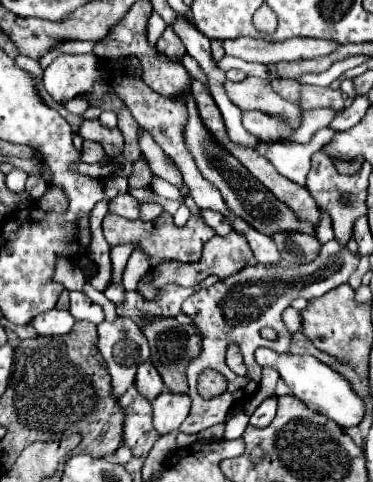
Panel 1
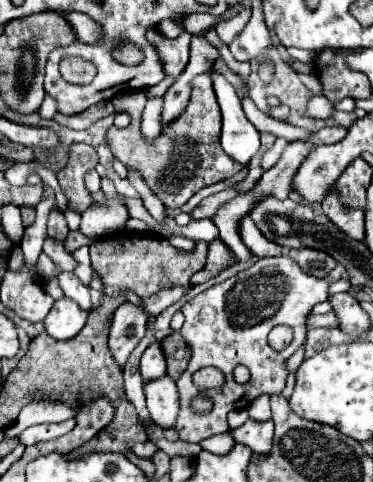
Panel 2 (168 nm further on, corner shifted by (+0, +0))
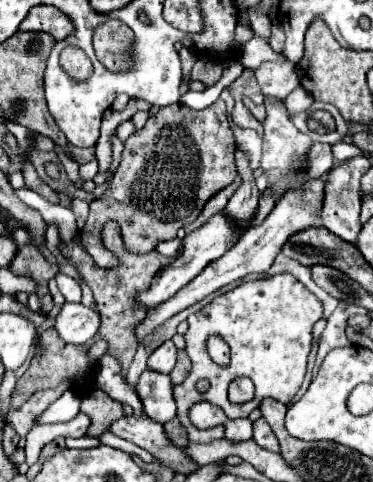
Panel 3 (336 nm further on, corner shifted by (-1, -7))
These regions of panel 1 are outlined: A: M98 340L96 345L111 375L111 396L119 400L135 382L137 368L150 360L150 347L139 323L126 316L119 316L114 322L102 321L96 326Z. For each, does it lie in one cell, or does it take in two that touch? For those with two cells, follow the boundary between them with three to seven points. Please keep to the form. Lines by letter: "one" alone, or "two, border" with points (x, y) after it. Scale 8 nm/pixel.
A: one

